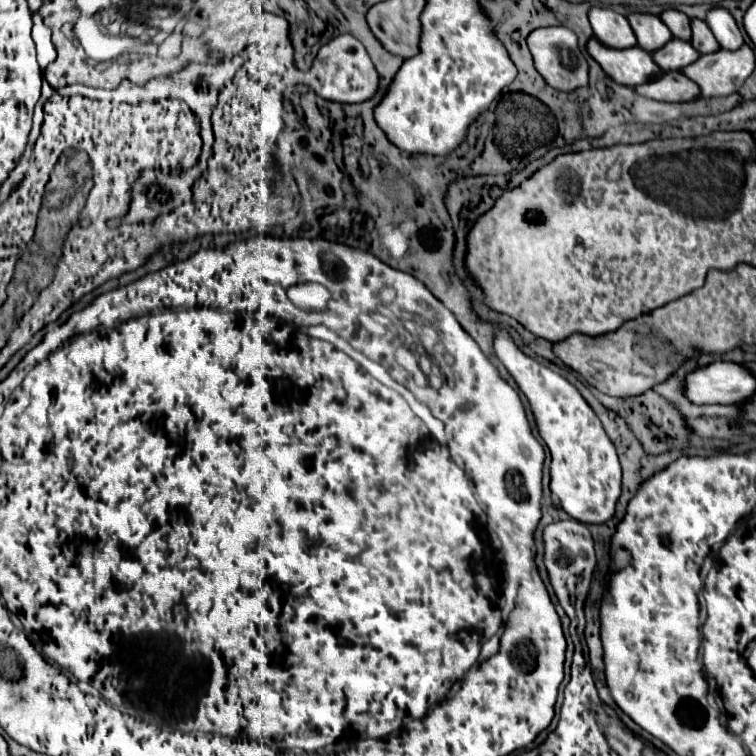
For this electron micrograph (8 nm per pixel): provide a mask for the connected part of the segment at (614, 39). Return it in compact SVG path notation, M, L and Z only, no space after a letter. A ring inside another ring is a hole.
M592 7L588 19L594 29L594 37L600 39L600 43L612 49L628 49L636 45L636 35L624 15L614 13L610 9Z

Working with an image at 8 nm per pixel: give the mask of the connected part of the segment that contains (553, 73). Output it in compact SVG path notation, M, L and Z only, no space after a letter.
M538 27L528 39L528 49L534 57L534 65L544 81L558 91L576 91L579 87L588 85L588 63L584 55L578 51L576 35L566 27Z

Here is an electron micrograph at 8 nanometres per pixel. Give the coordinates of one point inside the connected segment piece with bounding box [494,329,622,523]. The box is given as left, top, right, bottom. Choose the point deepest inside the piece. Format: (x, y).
(586, 475)

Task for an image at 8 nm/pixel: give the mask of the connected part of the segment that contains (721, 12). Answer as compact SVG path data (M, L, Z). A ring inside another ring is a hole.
M722 7L710 9L708 15L706 15L706 23L708 23L710 31L714 33L716 41L718 41L724 49L734 51L734 49L742 47L742 43L744 43L742 33L740 33L734 17L732 17L726 9L722 9Z

